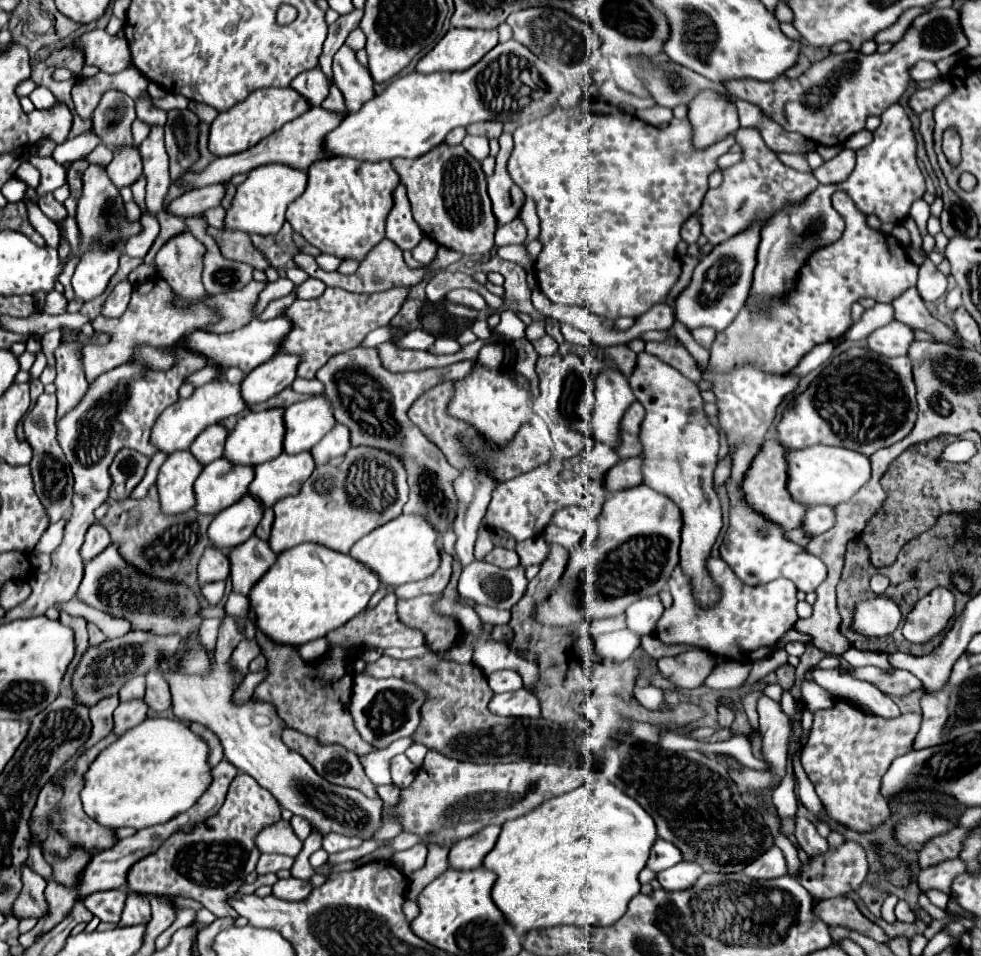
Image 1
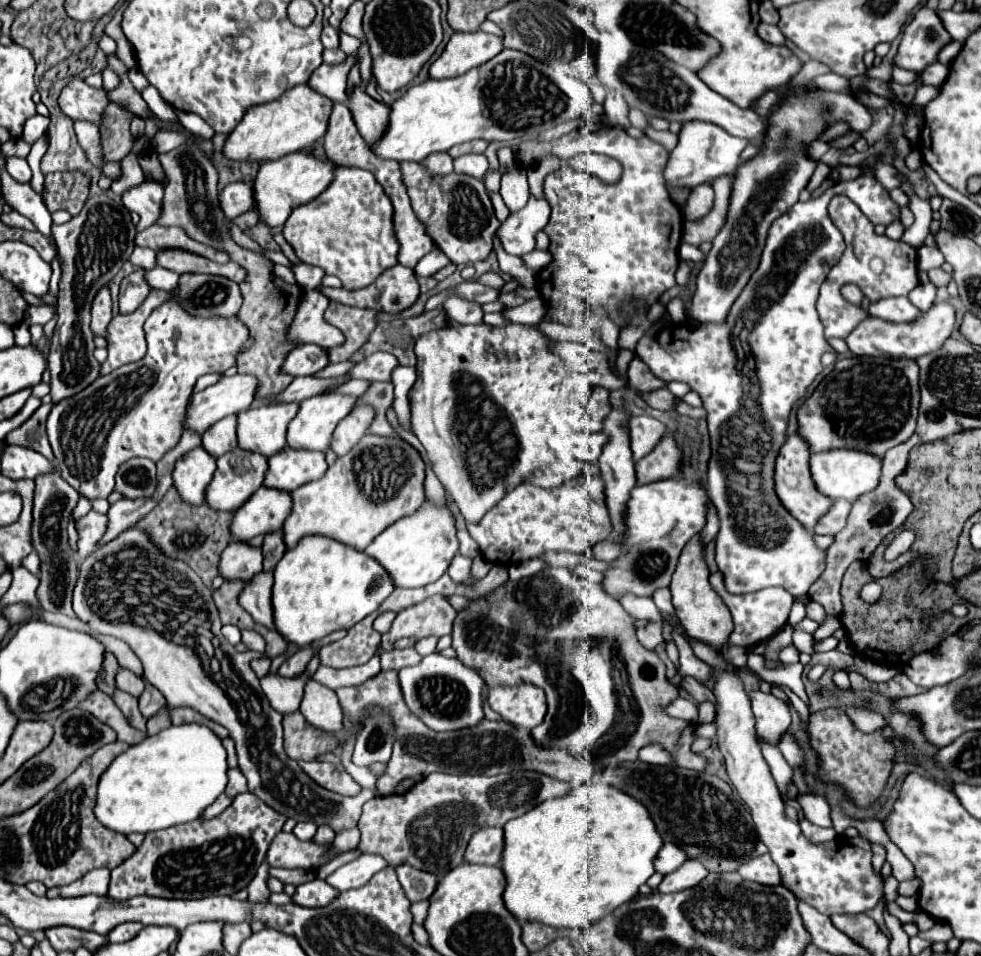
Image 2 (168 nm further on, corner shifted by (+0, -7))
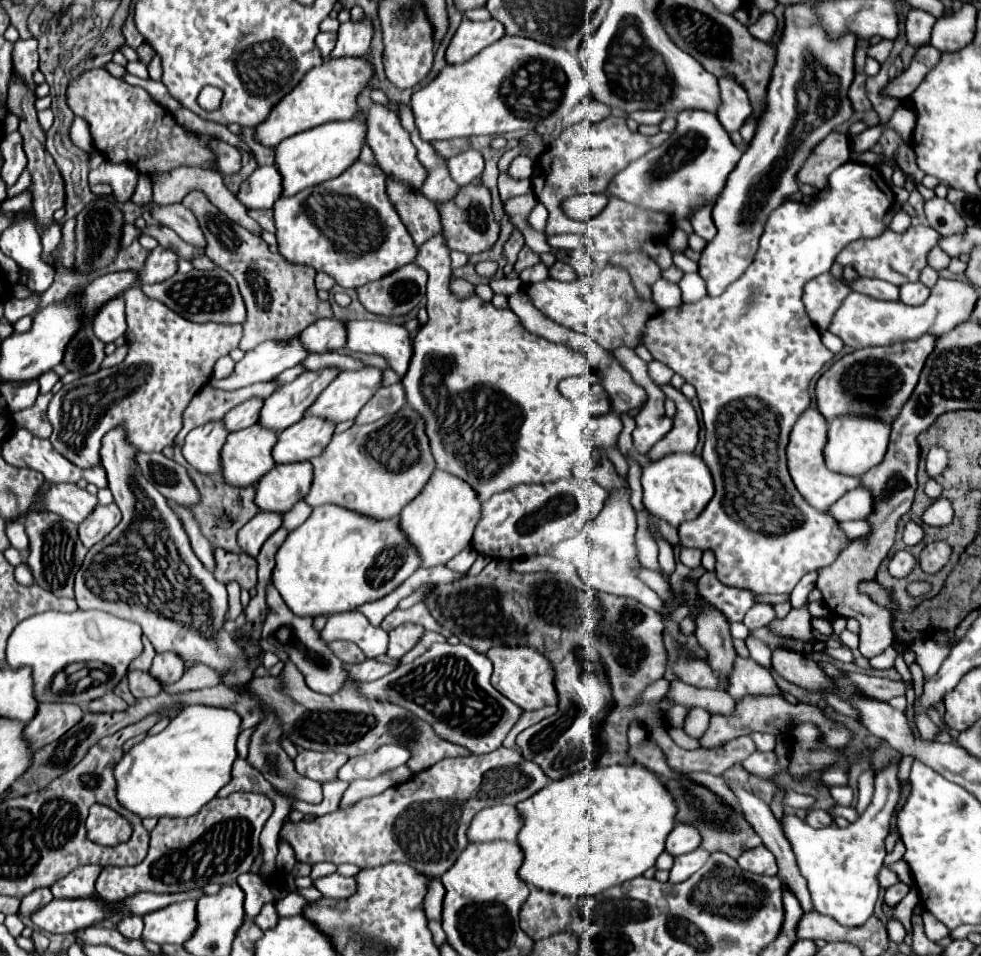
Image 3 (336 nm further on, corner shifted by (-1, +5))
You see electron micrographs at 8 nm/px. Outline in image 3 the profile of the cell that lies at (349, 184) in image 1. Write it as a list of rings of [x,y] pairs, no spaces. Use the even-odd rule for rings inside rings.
[[[357,159],[347,171],[339,177],[323,181],[311,189],[303,189],[293,197],[277,199],[273,205],[275,211],[275,229],[281,255],[291,263],[311,265],[315,271],[325,271],[335,277],[341,287],[355,289],[369,281],[381,279],[383,275],[411,263],[415,259],[417,247],[413,245],[407,227],[395,213],[393,205],[385,193],[385,175],[377,165],[363,163]]]

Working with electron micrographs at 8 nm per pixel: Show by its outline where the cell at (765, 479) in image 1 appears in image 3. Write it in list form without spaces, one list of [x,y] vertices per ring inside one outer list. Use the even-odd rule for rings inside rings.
[[[809,407],[793,425],[793,431],[787,443],[787,467],[791,471],[791,479],[797,491],[803,495],[803,499],[807,499],[807,503],[811,503],[811,507],[819,511],[827,511],[829,505],[833,505],[841,495],[859,487],[859,479],[839,475],[827,469],[823,455],[821,455],[825,441],[827,441],[827,421],[815,407]]]

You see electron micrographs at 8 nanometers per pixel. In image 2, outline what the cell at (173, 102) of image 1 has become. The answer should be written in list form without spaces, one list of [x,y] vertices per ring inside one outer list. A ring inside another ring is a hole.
[[[74,121],[74,131],[80,147],[84,149],[88,161],[94,167],[102,167],[102,145],[100,145],[100,129],[86,121]]]

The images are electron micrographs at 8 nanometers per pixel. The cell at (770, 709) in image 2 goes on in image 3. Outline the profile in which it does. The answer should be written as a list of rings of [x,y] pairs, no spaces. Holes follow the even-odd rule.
[[[737,657],[731,671],[729,695],[739,701],[743,695],[783,695],[773,675],[753,659]]]

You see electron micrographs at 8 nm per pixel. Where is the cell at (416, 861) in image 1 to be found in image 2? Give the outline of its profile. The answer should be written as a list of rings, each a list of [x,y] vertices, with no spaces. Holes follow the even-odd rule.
[[[402,865],[402,867],[396,867],[396,873],[398,873],[398,881],[402,883],[402,887],[406,891],[406,897],[412,903],[430,899],[430,895],[434,893],[434,889],[438,885],[436,875],[430,875],[424,871],[414,871],[414,867]]]

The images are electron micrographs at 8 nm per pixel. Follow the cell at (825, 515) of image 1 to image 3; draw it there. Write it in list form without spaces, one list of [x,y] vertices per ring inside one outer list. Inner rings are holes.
[[[857,487],[855,491],[849,491],[843,495],[837,503],[833,503],[827,513],[831,513],[837,521],[855,521],[865,519],[873,509],[873,497],[867,489]]]

